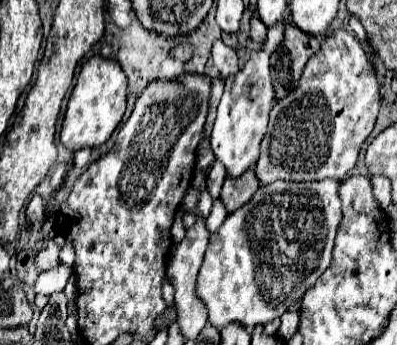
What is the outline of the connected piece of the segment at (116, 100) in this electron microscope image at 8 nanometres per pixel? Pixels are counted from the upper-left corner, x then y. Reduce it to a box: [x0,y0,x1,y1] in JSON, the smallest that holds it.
[60,55,128,151]

